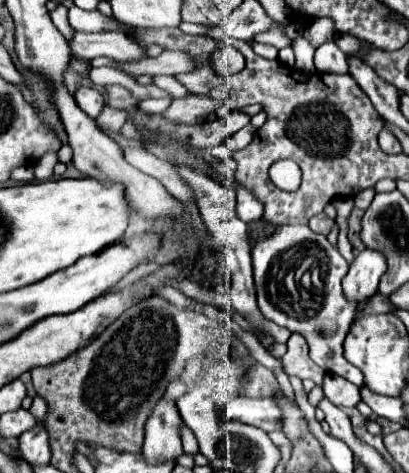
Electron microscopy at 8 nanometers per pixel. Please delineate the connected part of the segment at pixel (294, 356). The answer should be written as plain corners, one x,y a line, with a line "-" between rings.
291,334
289,342
287,342
287,352
281,360
283,360
287,376
299,376
301,380
311,378
317,386
321,386
325,372
309,358
307,342
299,334

